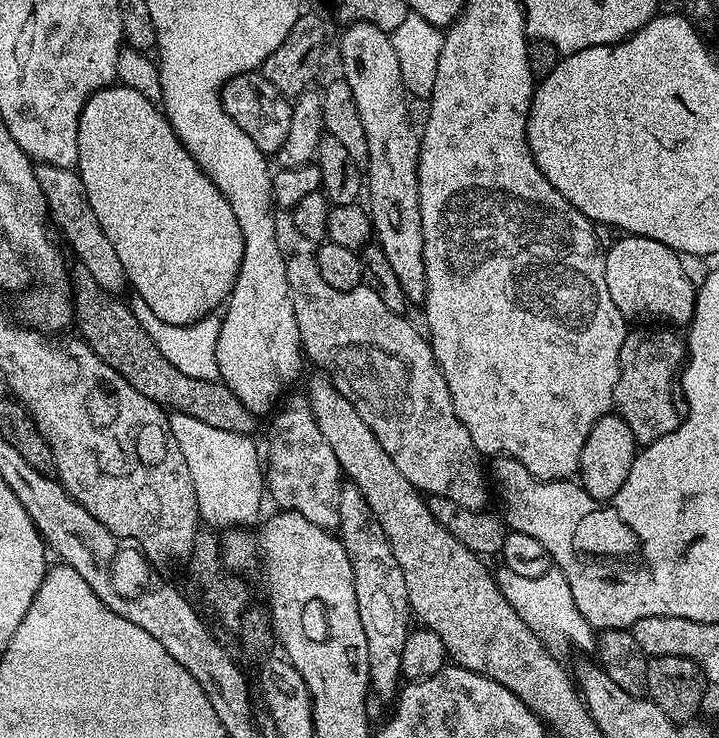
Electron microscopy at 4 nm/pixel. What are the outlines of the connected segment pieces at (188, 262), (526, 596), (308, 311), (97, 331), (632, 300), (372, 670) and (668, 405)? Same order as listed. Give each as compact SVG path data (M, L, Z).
M109 86L98 90L82 106L82 114L78 118L78 162L76 168L82 178L82 186L86 186L86 198L90 198L90 207L93 208L98 223L102 225L102 231L106 233L106 238L110 238L114 245L114 251L118 254L118 259L122 261L122 270L126 270L126 278L131 291L154 310L162 322L171 324L190 325L201 320L202 317L215 313L227 301L228 295L232 292L232 287L236 281L238 270L242 266L242 254L244 253L244 239L242 230L238 230L238 218L234 218L234 210L230 210L230 202L224 200L224 196L219 192L218 186L210 182L208 175L194 162L192 155L182 146L178 134L170 126L167 116L155 103L136 90L123 86Z
M500 566L495 569L496 585L504 597L514 606L518 618L537 634L553 632L564 640L569 640L576 648L591 649L594 644L594 629L588 625L586 618L574 606L574 594L570 594L570 582L558 570L542 574L542 578L522 578L514 570Z
M289 255L287 262L286 282L290 282L290 298L294 302L294 318L298 318L300 342L304 349L305 357L311 363L313 360L320 367L317 369L323 375L328 376L334 382L336 389L348 399L350 406L354 406L354 410L358 410L358 414L362 414L362 422L366 422L366 426L370 426L370 430L374 430L374 438L378 438L378 442L382 442L382 450L386 450L386 454L390 454L394 466L398 466L398 470L402 470L402 474L406 474L406 478L410 478L410 482L420 493L427 494L428 496L445 496L450 502L458 502L458 506L466 506L475 512L481 511L487 505L484 503L488 500L488 492L490 496L490 484L486 479L486 468L485 465L484 468L480 465L482 454L474 446L474 442L470 438L466 426L462 426L462 422L454 410L454 402L450 398L450 390L446 386L446 378L434 358L432 346L427 335L421 329L419 332L410 321L403 320L405 317L401 313L395 312L394 310L386 310L386 302L382 302L382 298L378 298L378 294L374 294L374 290L363 286L350 290L349 292L334 290L334 286L329 286L323 280L322 273L318 270L318 262L316 261L315 255Z
M76 266L70 272L70 295L72 297L72 310L74 313L74 328L79 339L84 340L90 350L106 366L118 370L138 394L146 394L150 402L159 404L165 410L173 413L181 412L190 418L198 418L198 422L206 422L214 430L223 432L237 432L243 436L252 434L258 424L258 417L220 380L203 380L202 378L190 378L178 370L178 366L170 366L166 358L162 358L162 350L154 346L154 342L142 330L142 326L136 320L135 314L127 303L123 304L120 296L111 296L85 268Z
M631 234L619 238L621 240L612 249L604 252L606 286L610 289L610 298L614 298L614 306L618 306L629 321L636 320L632 322L667 322L672 326L691 324L697 285L688 277L685 261L674 249L654 238Z
M351 482L345 483L340 492L338 514L338 535L350 558L351 569L354 570L358 618L365 631L369 689L375 699L377 697L390 704L398 697L402 684L402 651L412 622L406 578L394 557L394 550L390 550L390 542L386 538L386 530L382 530L382 522L374 518L370 502L366 502L362 490L358 490Z
M636 326L627 333L620 351L620 373L614 386L612 399L615 411L630 426L630 434L634 434L637 445L653 444L666 434L670 434L680 423L681 413L676 413L676 400L672 397L672 384L677 383L678 373L686 360L686 340L679 331L669 330L664 326Z

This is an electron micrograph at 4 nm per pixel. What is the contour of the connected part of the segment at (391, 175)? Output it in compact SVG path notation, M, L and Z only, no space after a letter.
M359 20L345 29L340 36L340 64L344 67L342 78L354 94L354 106L358 106L362 130L366 130L366 208L372 217L374 240L390 261L409 305L420 306L426 294L422 210L416 173L420 138L417 125L415 128L408 117L409 97L402 82L402 70L398 70L398 54L394 54L391 35L370 22Z

